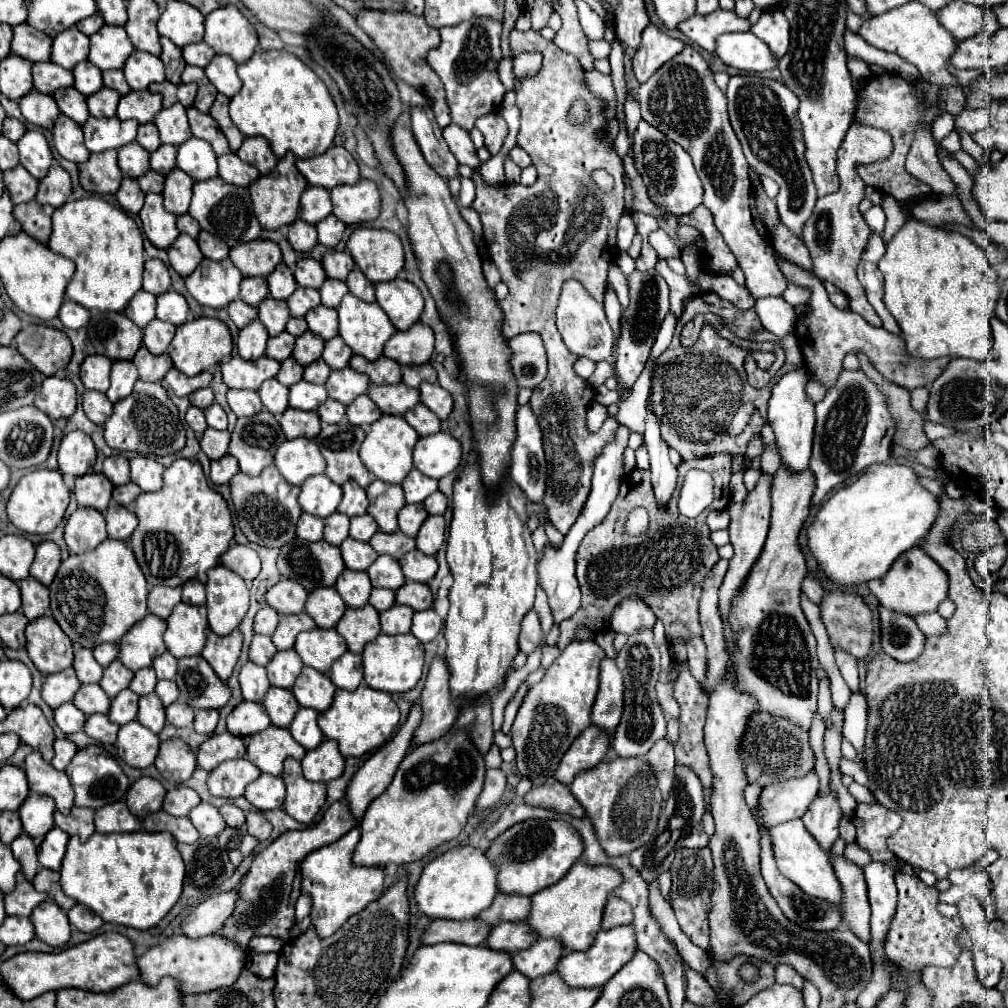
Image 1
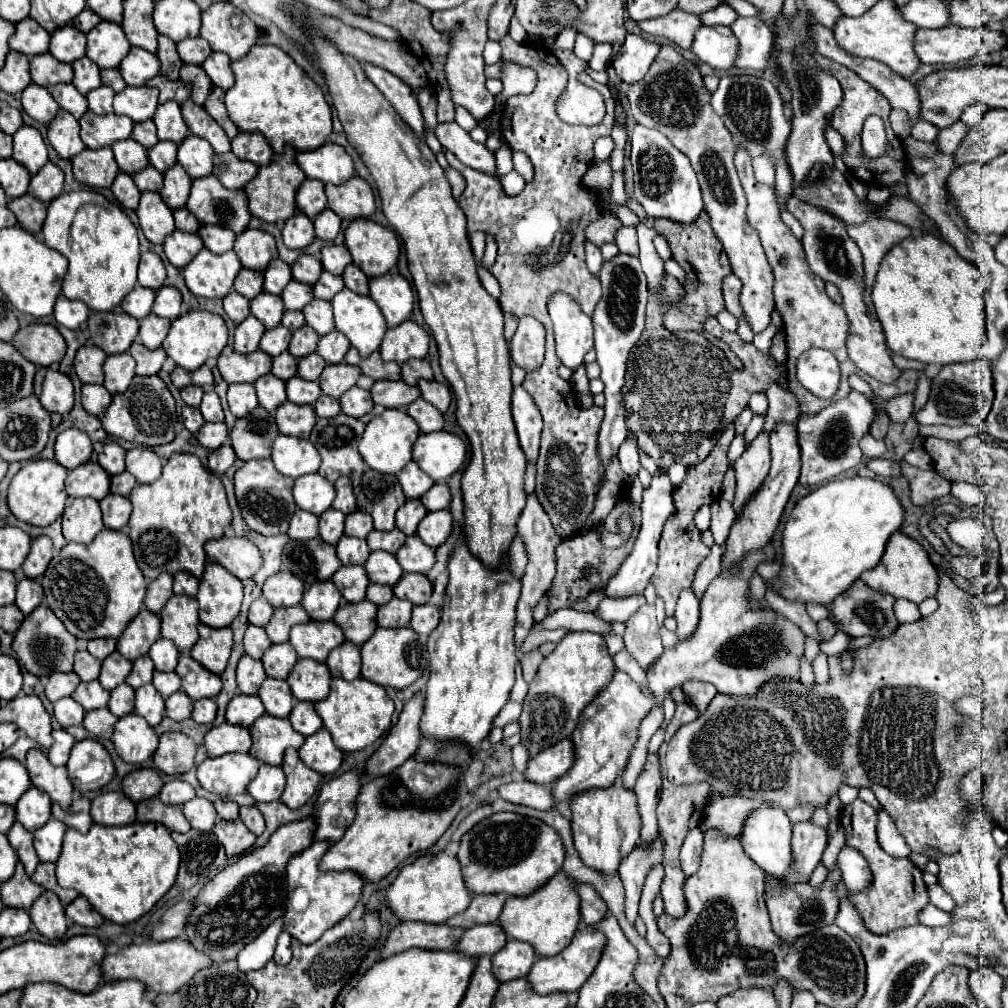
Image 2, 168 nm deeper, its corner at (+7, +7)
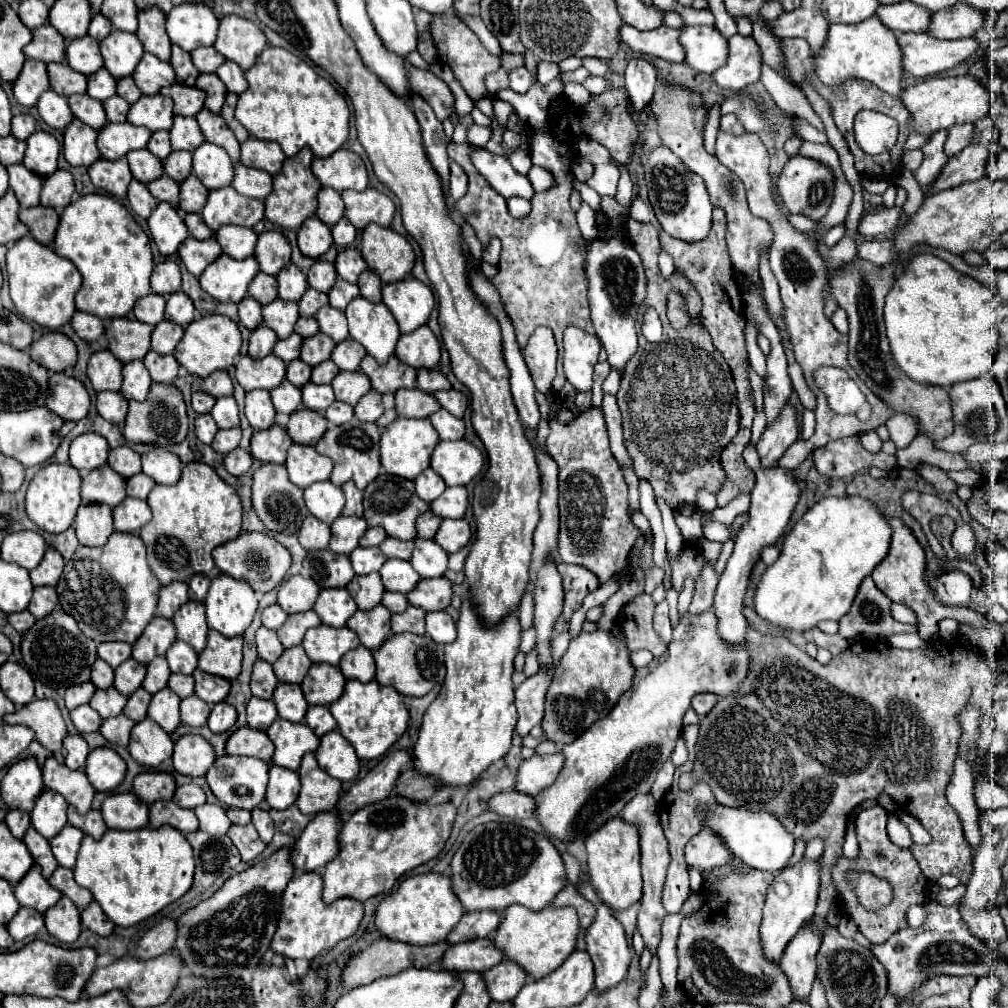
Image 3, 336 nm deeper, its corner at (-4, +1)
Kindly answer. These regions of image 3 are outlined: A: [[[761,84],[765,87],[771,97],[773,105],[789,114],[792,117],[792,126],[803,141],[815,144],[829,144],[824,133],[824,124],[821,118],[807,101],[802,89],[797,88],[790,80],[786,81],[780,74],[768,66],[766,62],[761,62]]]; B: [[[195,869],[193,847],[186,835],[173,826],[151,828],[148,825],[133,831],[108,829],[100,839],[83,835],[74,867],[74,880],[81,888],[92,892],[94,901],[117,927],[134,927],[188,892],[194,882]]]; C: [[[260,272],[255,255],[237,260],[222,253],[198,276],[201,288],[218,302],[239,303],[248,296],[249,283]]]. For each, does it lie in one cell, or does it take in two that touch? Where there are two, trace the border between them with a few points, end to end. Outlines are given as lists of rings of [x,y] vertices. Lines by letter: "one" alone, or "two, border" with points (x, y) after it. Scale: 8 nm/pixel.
A: two, border (793, 116), (802, 117), (818, 130), (823, 131)
B: one
C: one

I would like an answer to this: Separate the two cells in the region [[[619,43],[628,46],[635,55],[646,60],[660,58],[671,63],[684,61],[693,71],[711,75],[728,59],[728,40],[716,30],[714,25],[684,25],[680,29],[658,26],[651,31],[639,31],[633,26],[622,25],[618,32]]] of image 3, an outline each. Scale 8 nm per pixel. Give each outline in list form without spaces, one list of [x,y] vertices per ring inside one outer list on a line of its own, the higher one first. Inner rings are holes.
[[[622,25],[618,32],[619,43],[628,46],[635,55],[646,60],[660,58],[671,63],[681,63],[685,50],[679,43],[680,29],[658,26],[651,31],[639,31],[633,26]]]
[[[684,25],[680,28],[679,43],[685,50],[684,63],[699,73],[711,75],[728,59],[728,40],[714,25]]]

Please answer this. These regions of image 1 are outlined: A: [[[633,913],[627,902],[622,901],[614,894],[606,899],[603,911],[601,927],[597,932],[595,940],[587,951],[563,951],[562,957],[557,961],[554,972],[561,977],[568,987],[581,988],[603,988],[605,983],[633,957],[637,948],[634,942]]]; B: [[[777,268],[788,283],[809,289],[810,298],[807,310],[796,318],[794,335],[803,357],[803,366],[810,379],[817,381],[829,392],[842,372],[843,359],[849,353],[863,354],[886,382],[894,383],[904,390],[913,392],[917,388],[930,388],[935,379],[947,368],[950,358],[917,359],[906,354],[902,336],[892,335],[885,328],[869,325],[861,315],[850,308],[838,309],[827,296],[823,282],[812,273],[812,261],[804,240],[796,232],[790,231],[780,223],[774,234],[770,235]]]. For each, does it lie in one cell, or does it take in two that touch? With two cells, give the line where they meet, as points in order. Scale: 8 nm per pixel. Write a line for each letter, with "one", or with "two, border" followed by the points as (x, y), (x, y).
A: two, border (630, 925), (613, 926), (602, 930)
B: two, border (774, 252), (793, 262), (811, 271)

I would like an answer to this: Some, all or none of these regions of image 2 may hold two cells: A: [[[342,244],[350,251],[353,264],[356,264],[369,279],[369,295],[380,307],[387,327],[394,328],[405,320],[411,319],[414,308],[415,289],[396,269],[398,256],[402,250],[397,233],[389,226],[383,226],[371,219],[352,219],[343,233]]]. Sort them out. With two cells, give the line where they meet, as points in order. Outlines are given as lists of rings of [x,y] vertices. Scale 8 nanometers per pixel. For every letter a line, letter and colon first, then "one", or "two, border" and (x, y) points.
A: two, border (395, 268), (391, 268), (381, 275), (368, 278)

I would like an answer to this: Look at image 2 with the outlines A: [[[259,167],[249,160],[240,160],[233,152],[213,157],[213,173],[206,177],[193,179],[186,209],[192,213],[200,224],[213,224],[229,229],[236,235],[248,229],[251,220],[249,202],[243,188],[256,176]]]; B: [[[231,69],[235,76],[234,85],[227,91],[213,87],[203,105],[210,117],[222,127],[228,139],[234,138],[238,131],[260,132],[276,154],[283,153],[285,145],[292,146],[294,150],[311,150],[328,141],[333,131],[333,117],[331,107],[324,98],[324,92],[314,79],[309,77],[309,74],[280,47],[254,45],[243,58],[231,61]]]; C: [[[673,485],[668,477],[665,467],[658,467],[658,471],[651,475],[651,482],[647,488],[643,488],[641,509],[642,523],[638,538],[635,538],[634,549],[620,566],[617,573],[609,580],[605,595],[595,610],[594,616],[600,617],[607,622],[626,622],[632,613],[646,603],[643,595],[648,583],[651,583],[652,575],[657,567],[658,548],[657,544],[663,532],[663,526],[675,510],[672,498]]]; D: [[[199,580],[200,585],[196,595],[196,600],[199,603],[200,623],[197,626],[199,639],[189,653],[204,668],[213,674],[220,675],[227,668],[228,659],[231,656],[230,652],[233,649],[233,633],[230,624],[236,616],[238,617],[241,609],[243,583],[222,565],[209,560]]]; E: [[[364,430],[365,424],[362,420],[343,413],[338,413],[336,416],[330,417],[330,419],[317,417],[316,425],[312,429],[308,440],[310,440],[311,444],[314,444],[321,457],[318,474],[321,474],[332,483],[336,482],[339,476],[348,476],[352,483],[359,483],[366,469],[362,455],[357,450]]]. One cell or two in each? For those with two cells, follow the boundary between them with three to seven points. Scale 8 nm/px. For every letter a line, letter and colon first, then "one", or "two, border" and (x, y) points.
A: two, border (213, 172), (226, 187), (242, 189)
B: two, border (225, 91), (225, 110), (229, 119), (238, 130)
C: two, border (642, 595), (632, 595), (621, 599), (606, 597)
D: two, border (200, 623), (206, 623), (212, 627), (229, 625)
E: one

